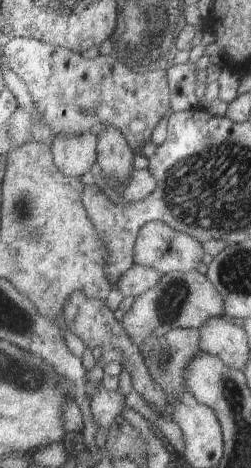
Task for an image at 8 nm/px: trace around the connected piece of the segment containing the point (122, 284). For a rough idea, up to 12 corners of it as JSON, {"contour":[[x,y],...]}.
{"contour":[[135,264],[119,278],[123,296],[139,298],[164,274]]}

